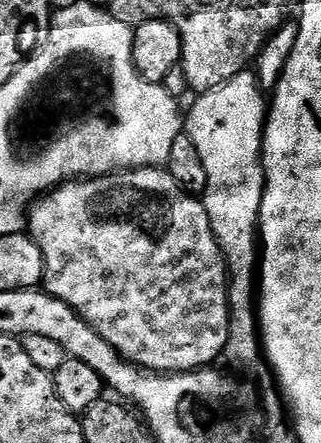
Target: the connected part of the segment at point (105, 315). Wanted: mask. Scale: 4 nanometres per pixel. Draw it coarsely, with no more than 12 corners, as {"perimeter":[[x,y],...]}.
{"perimeter":[[164,168],[66,181],[44,292],[130,365],[224,354],[229,272]]}

